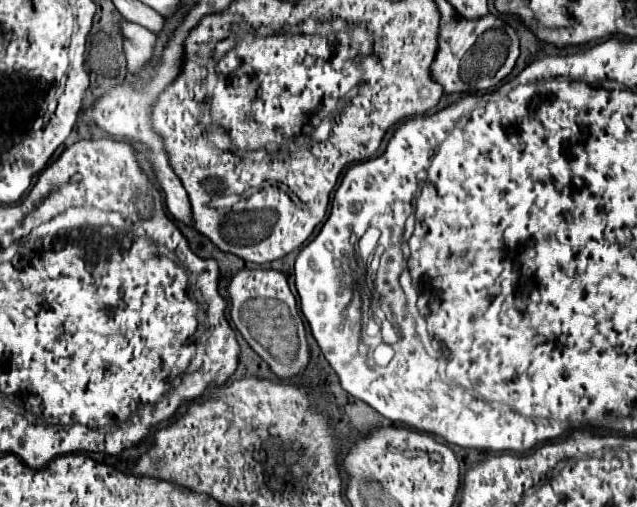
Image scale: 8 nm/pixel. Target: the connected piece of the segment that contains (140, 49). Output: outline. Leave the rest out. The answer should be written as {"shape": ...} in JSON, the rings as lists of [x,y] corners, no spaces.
{"shape":[[[121,22],[119,26],[121,26],[121,34],[125,38],[123,48],[125,48],[129,72],[137,76],[151,62],[157,38],[153,32],[149,32],[143,26],[137,26],[133,22]]]}

